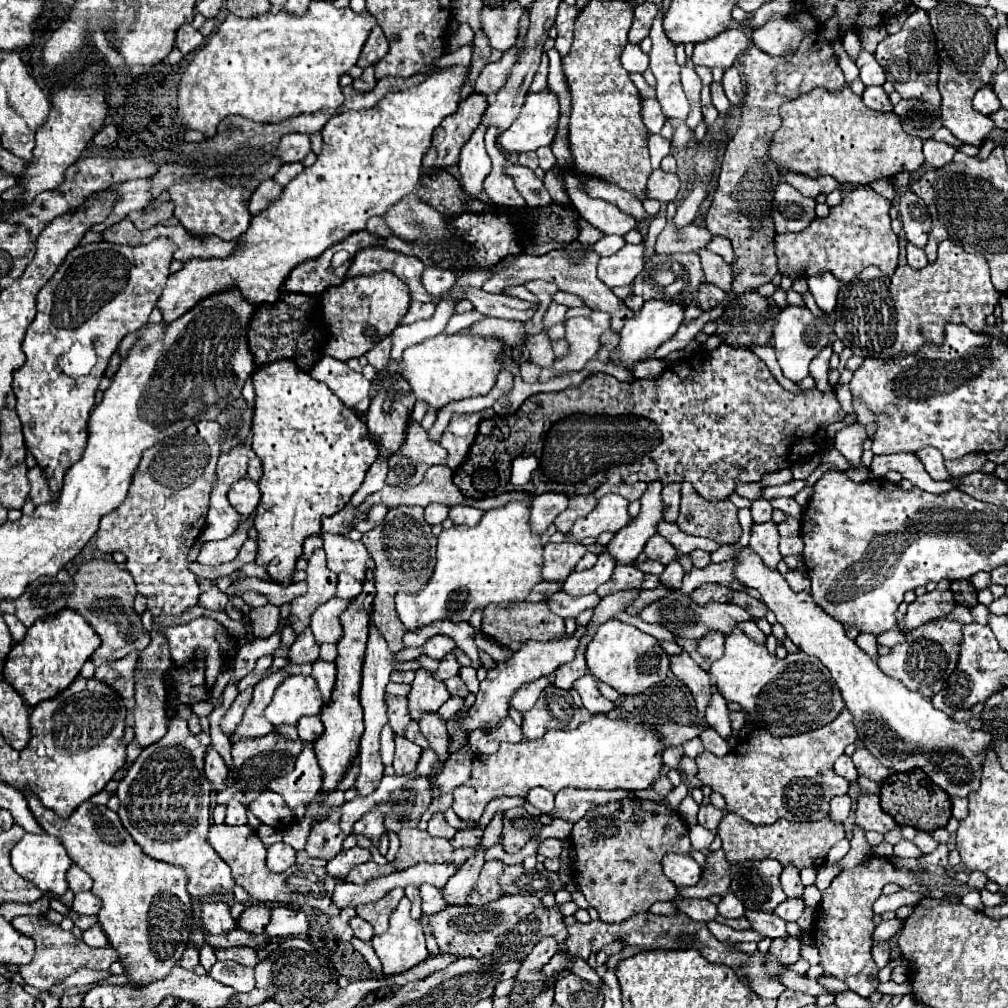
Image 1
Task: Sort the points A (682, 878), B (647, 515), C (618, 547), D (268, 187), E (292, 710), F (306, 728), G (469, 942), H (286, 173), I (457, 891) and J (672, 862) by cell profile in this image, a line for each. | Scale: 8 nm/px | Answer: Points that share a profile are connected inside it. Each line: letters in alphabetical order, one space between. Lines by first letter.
A J
B C
D
E
F
G
H
I

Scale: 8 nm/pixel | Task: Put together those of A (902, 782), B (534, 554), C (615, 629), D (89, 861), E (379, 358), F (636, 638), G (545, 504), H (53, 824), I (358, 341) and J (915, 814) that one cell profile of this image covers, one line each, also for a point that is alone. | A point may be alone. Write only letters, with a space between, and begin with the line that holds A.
A J
B
C F
D H
E
G
I

